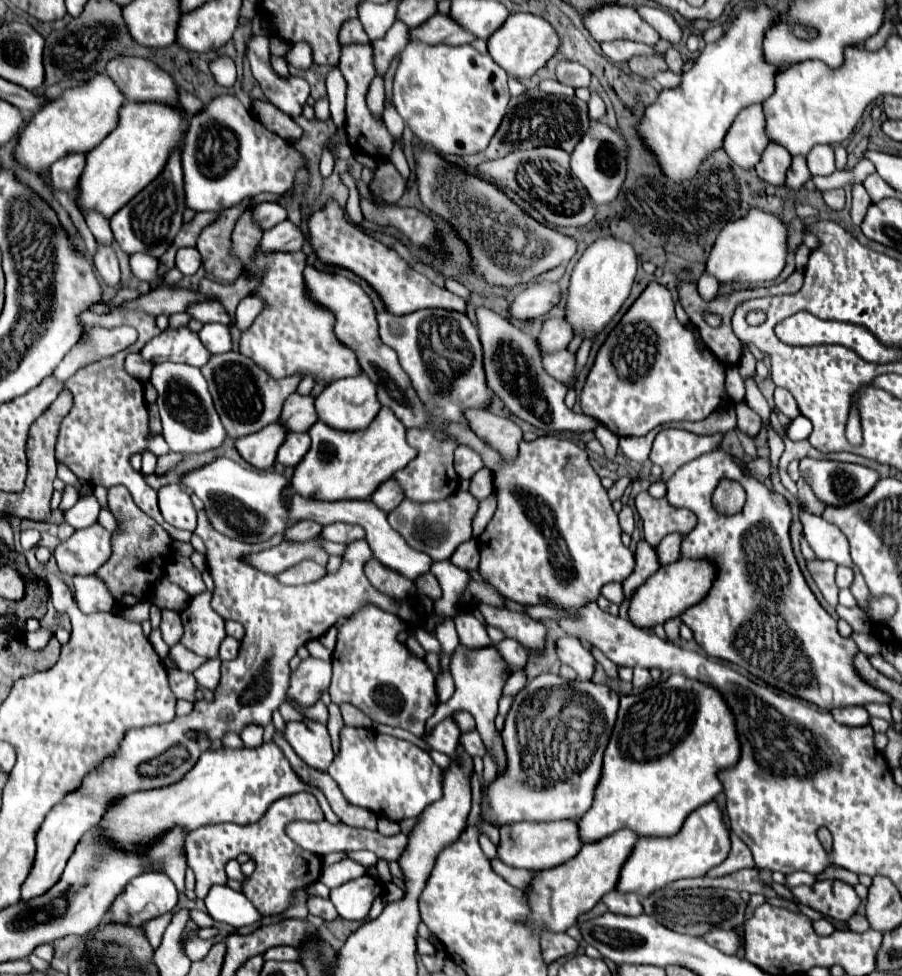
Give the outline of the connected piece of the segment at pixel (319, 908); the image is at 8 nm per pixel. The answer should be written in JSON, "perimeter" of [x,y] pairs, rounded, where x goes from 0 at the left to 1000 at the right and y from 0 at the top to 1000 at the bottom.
{"perimeter":[[[343,920],[343,922],[340,922],[340,928],[343,928],[343,936],[354,939],[354,941],[358,941],[358,943],[363,943],[363,945],[374,941],[374,932],[371,932],[371,928],[369,928],[365,922]]]}

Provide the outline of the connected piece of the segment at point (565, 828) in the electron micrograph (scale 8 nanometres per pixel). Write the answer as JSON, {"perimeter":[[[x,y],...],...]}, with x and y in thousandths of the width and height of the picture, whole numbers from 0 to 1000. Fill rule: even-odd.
{"perimeter":[[[618,840],[618,842],[571,842],[555,848],[555,865],[551,869],[553,881],[569,889],[582,891],[606,891],[615,889],[644,871],[646,863],[642,859],[640,840]]]}

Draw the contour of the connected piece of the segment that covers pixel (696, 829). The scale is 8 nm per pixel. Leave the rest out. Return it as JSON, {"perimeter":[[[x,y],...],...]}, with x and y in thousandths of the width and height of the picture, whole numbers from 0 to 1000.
{"perimeter":[[[786,822],[771,832],[766,832],[757,848],[744,859],[708,859],[702,875],[688,891],[684,912],[704,914],[717,918],[728,910],[735,910],[755,900],[782,898],[788,889],[797,887],[810,871],[808,848],[802,842],[802,830],[795,822]]]}

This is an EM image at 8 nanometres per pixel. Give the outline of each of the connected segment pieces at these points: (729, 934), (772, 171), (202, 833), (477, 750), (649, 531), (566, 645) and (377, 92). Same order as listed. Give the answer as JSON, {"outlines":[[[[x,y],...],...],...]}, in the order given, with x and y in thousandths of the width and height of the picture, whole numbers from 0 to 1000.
{"outlines":[[[[788,953],[779,959],[779,963],[784,963],[784,967],[793,969],[802,977],[817,977],[819,959],[815,957],[815,953]]],[[[853,145],[853,150],[846,156],[844,164],[839,166],[837,174],[839,174],[841,182],[846,182],[848,186],[853,186],[857,191],[866,191],[866,189],[870,189],[870,178],[873,178],[875,170],[877,170],[877,158],[873,158],[873,154],[868,154],[868,150]]],[[[331,811],[309,818],[283,844],[265,846],[261,843],[247,843],[224,846],[210,852],[205,859],[205,872],[208,887],[216,895],[218,921],[225,922],[234,908],[252,904],[249,885],[254,881],[263,879],[265,875],[274,875],[283,881],[285,887],[280,898],[276,898],[268,905],[267,914],[280,924],[280,928],[289,939],[305,939],[316,934],[327,924],[327,914],[351,904],[356,898],[356,879],[351,875],[336,871],[334,867],[323,863],[320,857],[316,855],[316,846],[325,840],[340,840],[340,842],[358,840],[358,832],[347,814]]],[[[529,748],[520,750],[520,754],[513,752],[513,754],[509,756],[509,762],[513,764],[513,768],[516,768],[522,777],[527,777],[527,775],[535,777],[535,775],[538,775],[538,766],[535,766],[535,760],[533,760],[533,754],[531,754]]],[[[720,504],[704,508],[704,523],[713,533],[715,553],[722,559],[728,559],[744,545],[762,547],[773,537],[771,527],[762,525],[759,520],[744,518],[737,510],[728,512],[720,508]]],[[[624,652],[624,656],[618,656],[618,672],[624,680],[633,682],[640,689],[640,695],[651,699],[657,695],[660,689],[660,674],[651,664],[644,662],[640,654]]],[[[418,76],[416,82],[411,84],[409,96],[407,96],[407,107],[414,117],[422,119],[425,117],[425,102],[427,102],[427,92],[425,92],[425,78]]]]}

